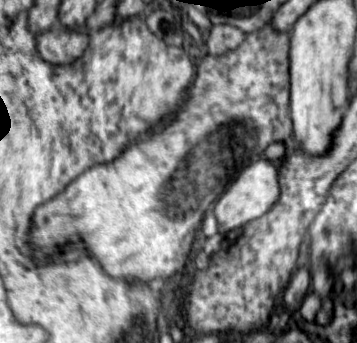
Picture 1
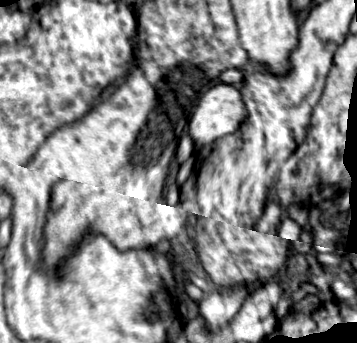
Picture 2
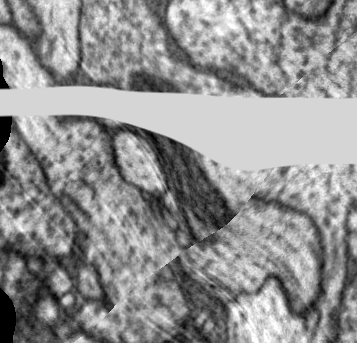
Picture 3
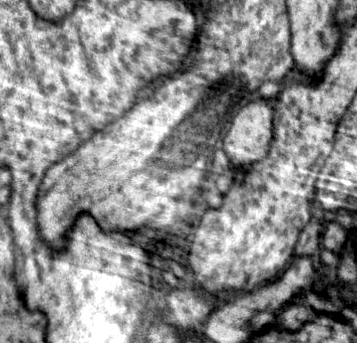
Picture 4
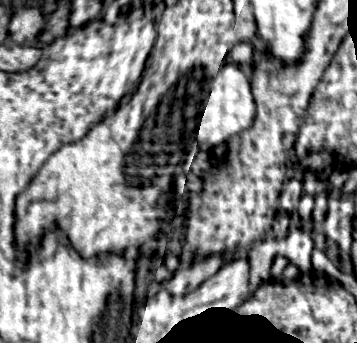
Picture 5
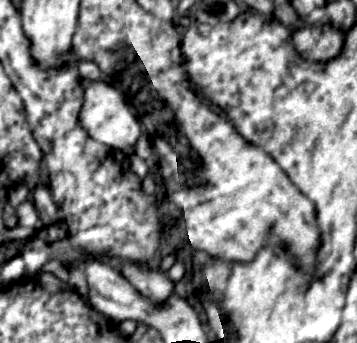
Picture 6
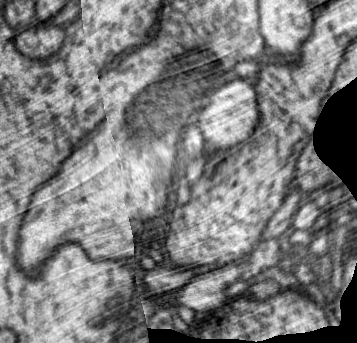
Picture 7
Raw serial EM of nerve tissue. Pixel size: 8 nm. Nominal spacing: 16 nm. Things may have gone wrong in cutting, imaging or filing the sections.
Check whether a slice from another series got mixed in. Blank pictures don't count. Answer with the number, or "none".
none

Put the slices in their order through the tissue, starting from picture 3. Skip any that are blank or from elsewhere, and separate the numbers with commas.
3, 4, 7, 2, 6, 1, 5

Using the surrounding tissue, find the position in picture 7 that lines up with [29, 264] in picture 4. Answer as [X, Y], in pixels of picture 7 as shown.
[0, 289]

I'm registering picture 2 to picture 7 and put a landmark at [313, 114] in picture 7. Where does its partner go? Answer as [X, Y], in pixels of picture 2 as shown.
[304, 123]

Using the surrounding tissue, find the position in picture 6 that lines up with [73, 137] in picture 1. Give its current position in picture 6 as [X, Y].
[290, 131]

